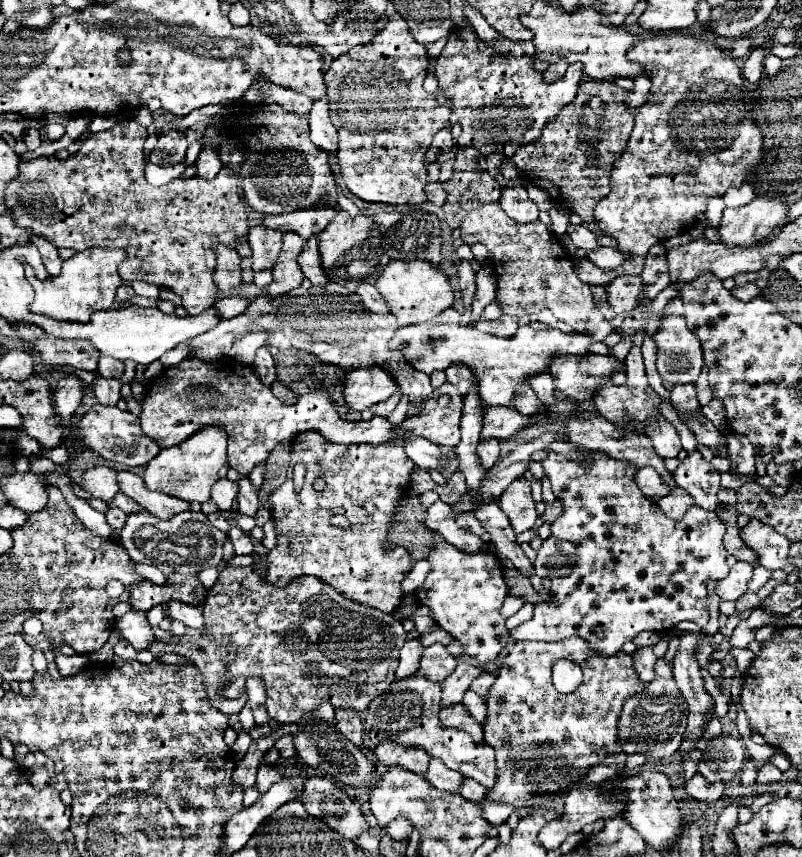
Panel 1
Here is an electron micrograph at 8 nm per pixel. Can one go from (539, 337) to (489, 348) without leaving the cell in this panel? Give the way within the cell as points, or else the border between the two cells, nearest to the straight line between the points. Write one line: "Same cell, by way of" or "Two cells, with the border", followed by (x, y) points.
Same cell, by way of (530, 342)

